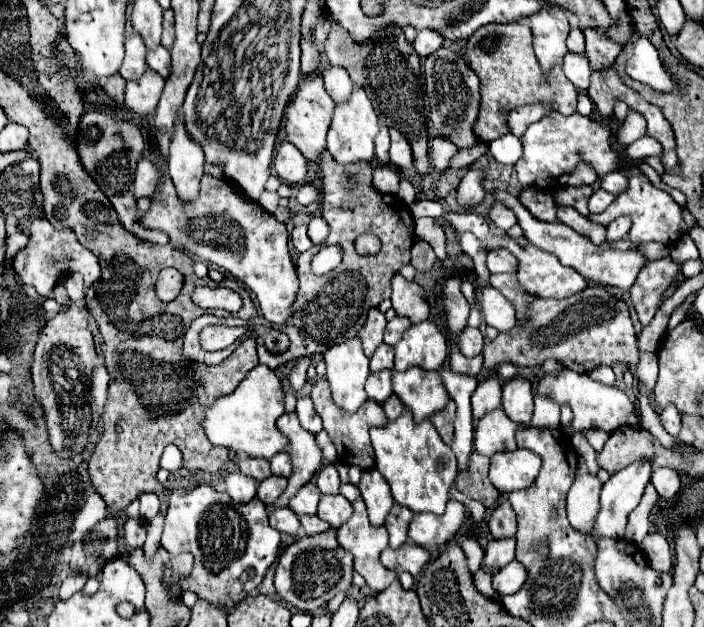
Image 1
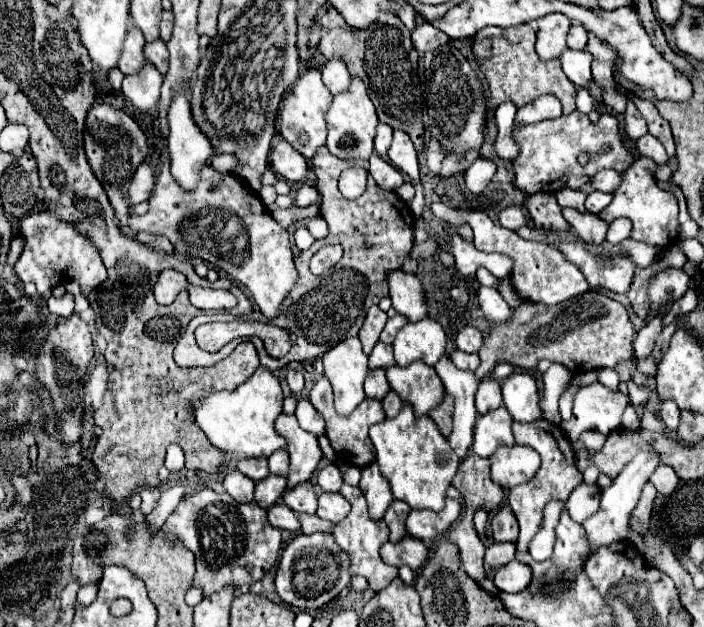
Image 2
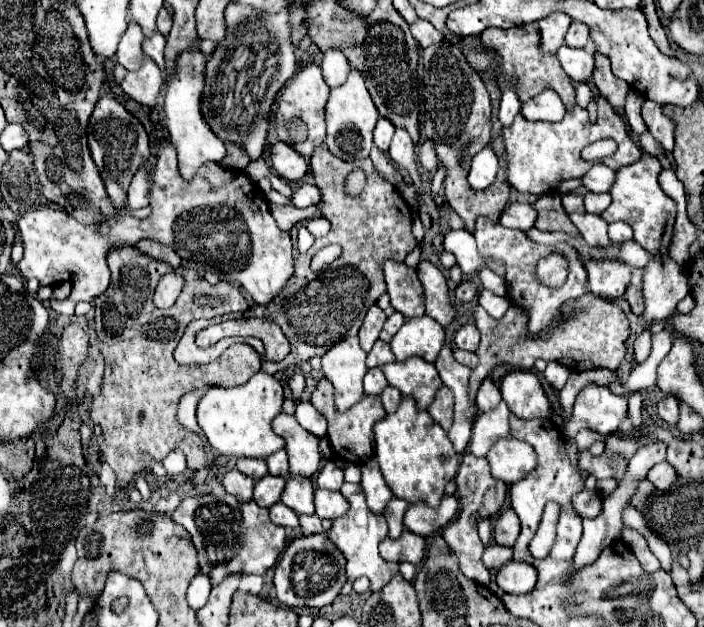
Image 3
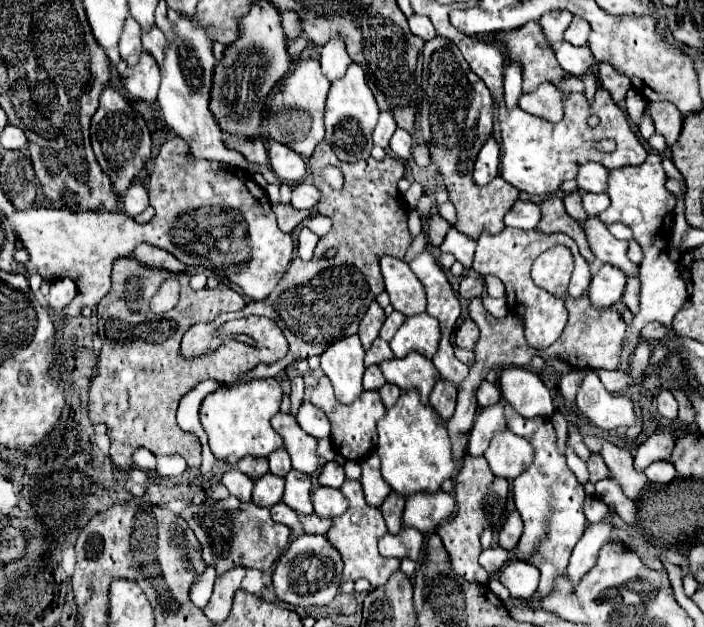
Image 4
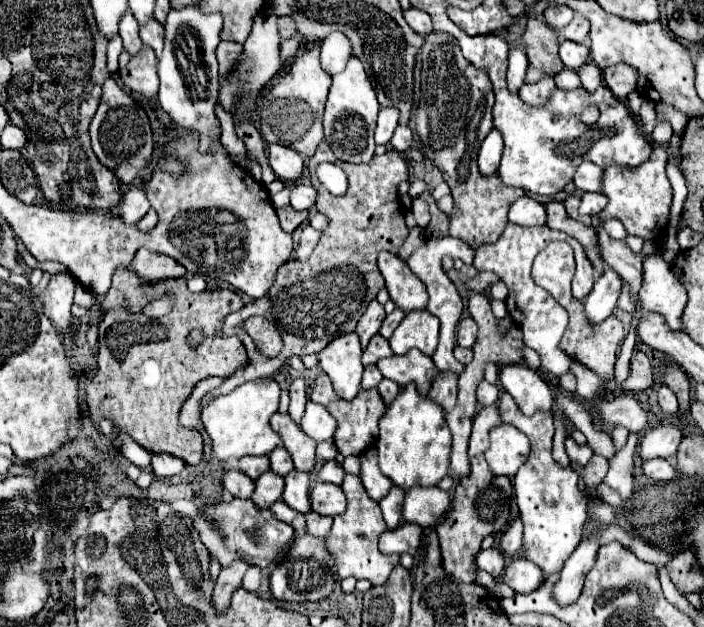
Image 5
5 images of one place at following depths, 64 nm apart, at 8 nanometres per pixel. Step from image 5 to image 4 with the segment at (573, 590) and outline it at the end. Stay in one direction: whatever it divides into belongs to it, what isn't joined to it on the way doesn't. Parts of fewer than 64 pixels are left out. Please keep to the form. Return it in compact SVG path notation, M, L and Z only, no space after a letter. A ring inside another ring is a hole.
M598 522L598 524L586 526L586 532L580 538L580 542L576 544L572 558L568 562L568 570L566 570L566 578L572 586L578 586L580 580L584 578L584 574L596 564L598 552L608 542L610 530L612 530L610 522Z

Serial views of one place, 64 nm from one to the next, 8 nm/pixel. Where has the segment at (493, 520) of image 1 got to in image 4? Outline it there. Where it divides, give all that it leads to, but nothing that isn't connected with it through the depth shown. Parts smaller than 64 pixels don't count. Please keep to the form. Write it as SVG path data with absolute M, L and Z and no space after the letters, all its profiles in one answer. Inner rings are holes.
M514 510L500 528L500 546L506 550L514 550L520 536L522 536L522 520L520 514Z

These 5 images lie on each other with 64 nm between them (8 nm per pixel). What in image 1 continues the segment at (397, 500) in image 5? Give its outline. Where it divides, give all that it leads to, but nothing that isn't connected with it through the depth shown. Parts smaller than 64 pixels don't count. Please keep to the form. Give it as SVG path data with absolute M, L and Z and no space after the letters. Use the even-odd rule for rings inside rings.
M394 504L390 514L386 516L384 526L390 532L390 546L398 548L408 540L408 524L412 520L414 512L410 508L404 508L402 504Z

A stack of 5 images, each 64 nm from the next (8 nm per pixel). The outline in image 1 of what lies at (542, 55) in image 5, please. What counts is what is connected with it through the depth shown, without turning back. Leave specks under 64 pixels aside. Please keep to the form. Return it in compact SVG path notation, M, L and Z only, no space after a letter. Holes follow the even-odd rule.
M514 22L506 26L504 24L482 26L468 38L466 60L480 78L482 100L480 100L480 114L474 132L482 142L490 142L508 132L508 128L500 118L502 110L514 110L518 106L534 104L534 102L552 102L558 108L558 112L564 116L576 112L578 90L572 88L572 84L568 84L568 78L564 76L560 66L552 68L552 72L544 76L544 70L540 68L534 56L532 30L526 22Z

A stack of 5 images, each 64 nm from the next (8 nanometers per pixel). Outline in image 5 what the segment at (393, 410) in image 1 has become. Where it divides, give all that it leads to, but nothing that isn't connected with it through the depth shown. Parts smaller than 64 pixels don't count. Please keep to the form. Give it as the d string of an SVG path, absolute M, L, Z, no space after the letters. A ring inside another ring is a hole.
M384 378L384 380L378 384L378 392L380 392L382 400L384 400L386 404L390 404L390 402L396 398L396 394L400 392L400 386L398 386L396 382L392 382L392 380Z

